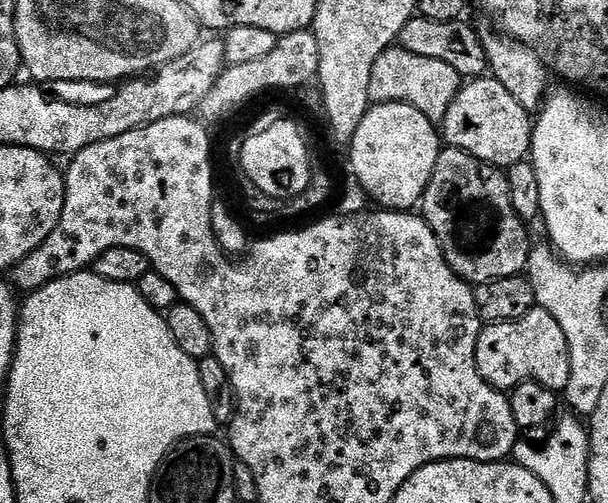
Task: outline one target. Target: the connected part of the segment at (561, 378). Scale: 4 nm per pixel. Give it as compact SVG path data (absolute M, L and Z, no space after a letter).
M534 309L513 323L489 323L476 342L478 373L491 387L511 389L520 383L541 383L551 391L563 392L570 381L572 358L568 352L566 333L548 311Z

